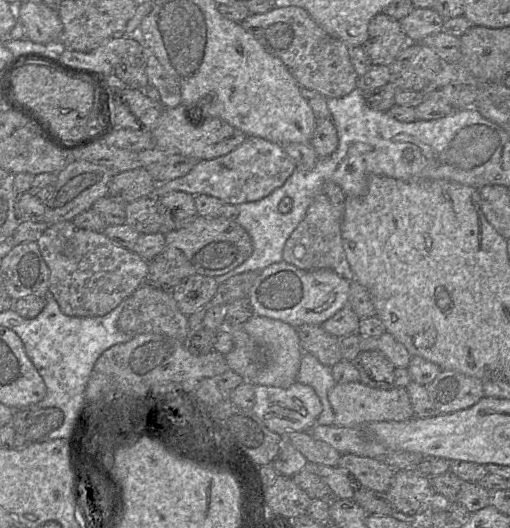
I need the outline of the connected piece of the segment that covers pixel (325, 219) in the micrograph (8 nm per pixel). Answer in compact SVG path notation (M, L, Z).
M324 192L314 198L304 219L286 241L283 261L304 270L330 269L350 282L355 281L343 248L340 220Z

